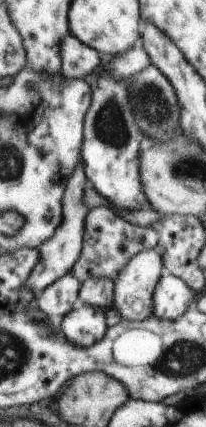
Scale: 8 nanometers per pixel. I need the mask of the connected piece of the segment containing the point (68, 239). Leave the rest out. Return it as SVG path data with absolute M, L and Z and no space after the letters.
M79 159L71 179L68 179L62 203L62 220L55 229L53 237L42 243L38 249L40 252L39 261L35 264L33 271L27 277L27 287L33 291L33 295L38 295L43 289L47 289L51 283L57 279L65 277L75 265L82 250L83 235L85 235L85 217L87 217L87 205L83 203L83 195L89 181L85 175L83 159Z

